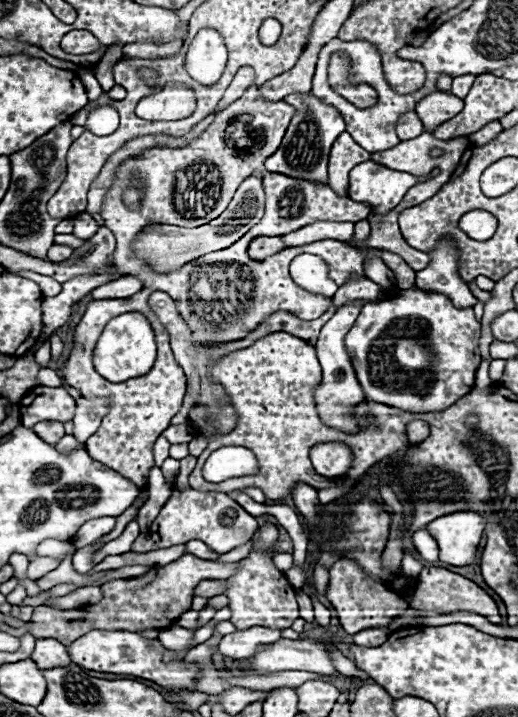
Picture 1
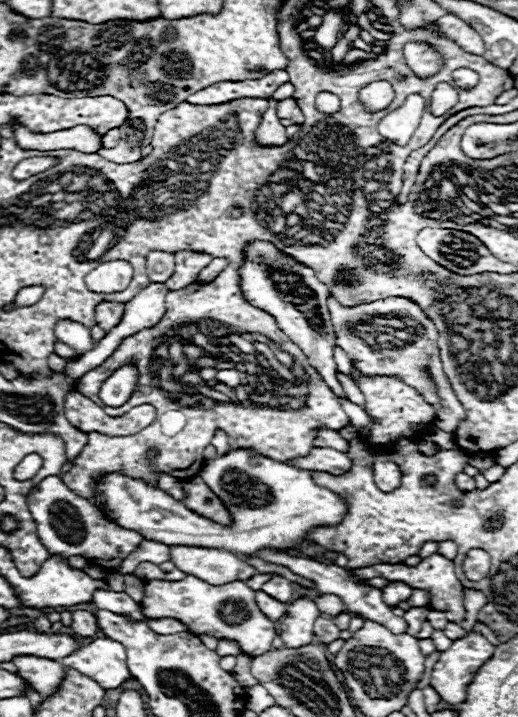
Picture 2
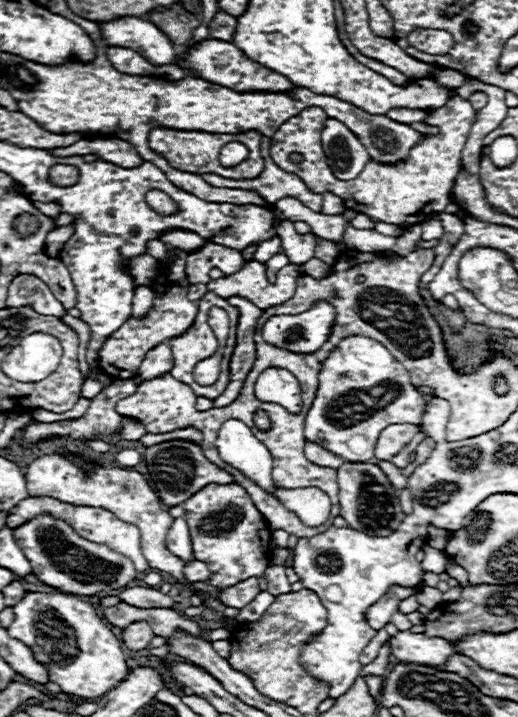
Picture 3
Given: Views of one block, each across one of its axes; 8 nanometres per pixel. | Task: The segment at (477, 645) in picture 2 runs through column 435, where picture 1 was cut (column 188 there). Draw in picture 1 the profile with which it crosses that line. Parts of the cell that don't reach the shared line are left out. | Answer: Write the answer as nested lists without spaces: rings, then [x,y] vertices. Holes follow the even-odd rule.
[[[92,630],[68,646],[70,660],[82,668],[96,670],[96,672],[140,676],[156,682],[164,690],[194,690],[194,676],[198,672],[198,666],[194,664],[184,666],[182,656],[178,656],[176,662],[164,664],[162,652],[164,646],[158,640],[148,640],[142,638],[138,632],[128,632],[128,630]]]

